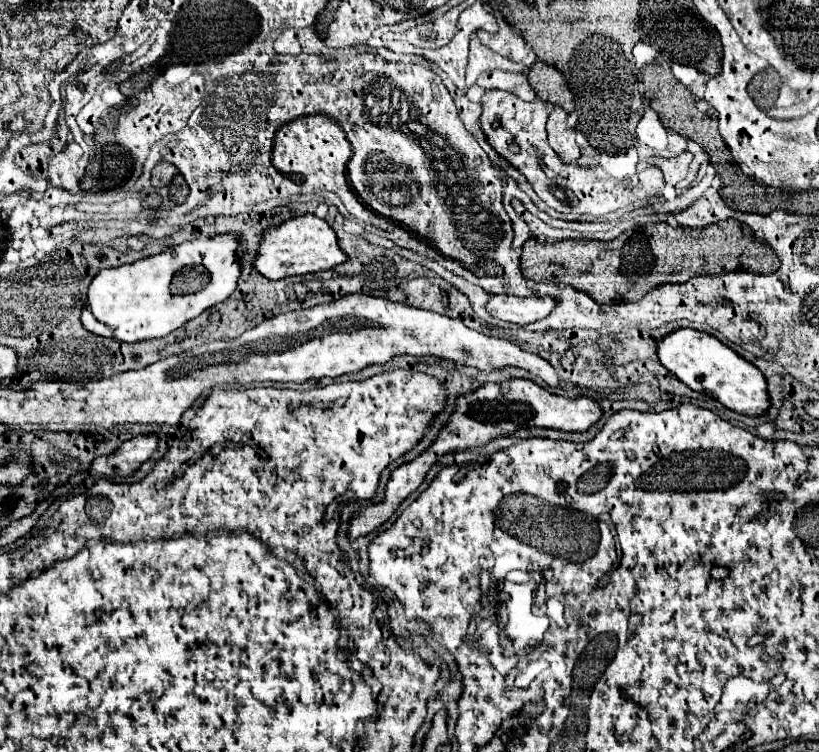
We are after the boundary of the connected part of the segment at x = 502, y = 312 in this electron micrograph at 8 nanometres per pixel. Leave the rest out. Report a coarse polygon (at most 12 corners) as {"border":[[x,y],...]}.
{"border":[[511,294],[489,298],[493,318],[523,326],[545,318],[555,300]]}

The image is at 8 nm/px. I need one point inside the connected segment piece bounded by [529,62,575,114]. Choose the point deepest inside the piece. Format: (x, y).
(549, 85)

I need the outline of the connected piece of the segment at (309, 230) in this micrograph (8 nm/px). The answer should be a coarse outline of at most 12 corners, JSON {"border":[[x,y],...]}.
{"border":[[313,214],[271,226],[253,268],[269,280],[345,262]]}

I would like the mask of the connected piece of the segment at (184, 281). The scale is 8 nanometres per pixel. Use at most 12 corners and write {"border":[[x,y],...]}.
{"border":[[233,234],[99,270],[87,332],[163,338],[227,300]]}

